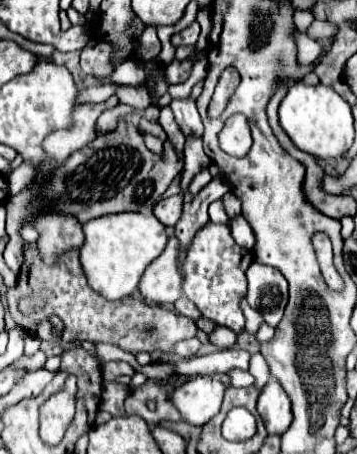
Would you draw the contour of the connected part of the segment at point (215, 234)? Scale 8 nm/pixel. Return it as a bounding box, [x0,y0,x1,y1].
[184,222,246,334]

